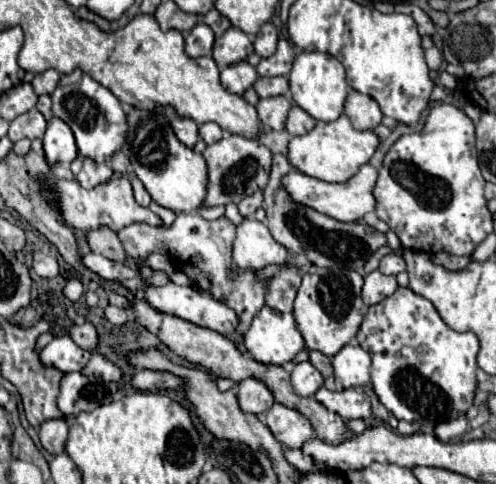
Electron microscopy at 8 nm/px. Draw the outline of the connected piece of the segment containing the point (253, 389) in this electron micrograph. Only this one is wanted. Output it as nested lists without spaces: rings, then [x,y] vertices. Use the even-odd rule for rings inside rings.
[[[247,378],[247,380],[239,382],[237,398],[239,398],[241,410],[251,412],[251,414],[261,414],[267,408],[271,408],[271,404],[275,402],[269,388],[263,382],[259,382],[257,378]]]

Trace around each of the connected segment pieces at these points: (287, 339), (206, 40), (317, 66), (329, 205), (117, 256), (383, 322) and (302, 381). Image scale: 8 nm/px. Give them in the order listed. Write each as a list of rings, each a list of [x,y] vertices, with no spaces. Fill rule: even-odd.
[[[263,306],[243,334],[249,354],[265,364],[285,364],[305,348],[293,314],[275,312]]]
[[[197,24],[187,36],[185,36],[185,54],[191,58],[209,56],[213,48],[213,30],[207,24]]]
[[[323,52],[297,54],[291,74],[289,74],[289,84],[291,84],[291,94],[293,94],[295,104],[301,106],[315,120],[331,122],[343,114],[343,104],[345,104],[349,86],[345,82],[345,68],[337,58]]]
[[[363,164],[355,176],[351,176],[347,182],[341,182],[341,184],[323,182],[323,180],[311,178],[307,174],[301,174],[297,170],[291,170],[287,176],[283,176],[281,184],[293,202],[309,206],[309,208],[313,208],[321,214],[327,214],[335,220],[341,220],[341,222],[357,222],[367,212],[375,210],[375,198],[371,192],[375,186],[375,180],[377,180],[377,168],[373,168],[371,164]]]
[[[99,226],[99,228],[87,230],[85,238],[87,238],[91,252],[103,254],[109,260],[119,260],[119,262],[125,260],[125,252],[123,252],[123,246],[119,244],[117,232],[111,230],[109,226]]]
[[[397,288],[379,304],[369,306],[357,342],[371,354],[373,390],[395,418],[437,426],[469,410],[477,390],[475,356],[479,340],[473,332],[451,330],[435,306],[411,288]]]
[[[299,362],[291,372],[291,384],[299,396],[313,396],[323,386],[323,380],[323,374],[311,362]]]

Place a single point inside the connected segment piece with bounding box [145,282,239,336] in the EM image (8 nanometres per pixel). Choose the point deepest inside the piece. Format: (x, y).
(187, 303)

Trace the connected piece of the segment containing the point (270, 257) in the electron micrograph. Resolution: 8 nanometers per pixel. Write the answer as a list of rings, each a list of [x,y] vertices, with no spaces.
[[[245,218],[237,226],[229,278],[237,278],[239,270],[257,272],[267,264],[283,264],[285,260],[287,250],[273,240],[269,228],[263,222],[255,218]]]

